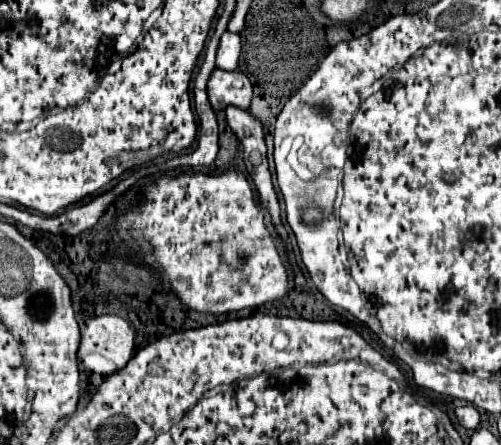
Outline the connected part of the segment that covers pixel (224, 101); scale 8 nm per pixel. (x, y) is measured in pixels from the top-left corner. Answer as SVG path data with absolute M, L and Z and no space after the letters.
M214 68L208 80L208 98L214 110L226 108L228 104L242 106L244 110L248 110L252 98L252 84L242 72Z

